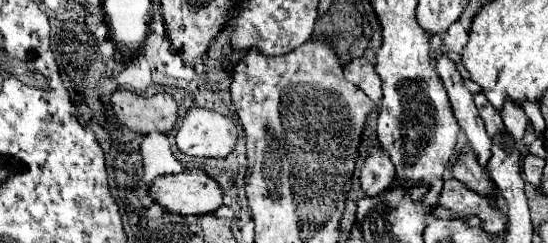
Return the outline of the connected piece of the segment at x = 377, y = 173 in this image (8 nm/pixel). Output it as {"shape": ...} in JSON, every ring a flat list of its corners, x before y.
{"shape":[[371,147,367,151,367,159,361,167,359,181,361,189,367,195,379,195,387,187,395,185,395,167,379,147]]}

